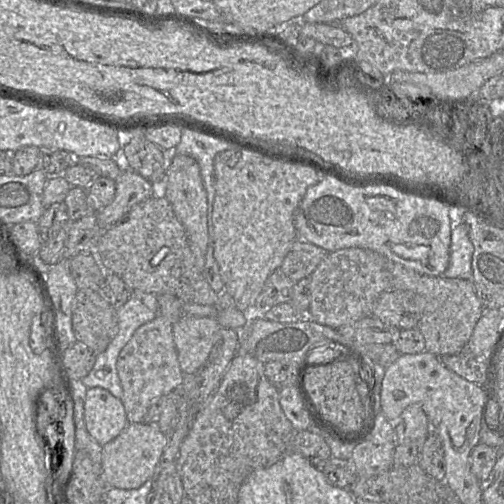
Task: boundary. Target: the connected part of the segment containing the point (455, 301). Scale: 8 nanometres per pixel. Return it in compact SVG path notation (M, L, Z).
M392 264L392 290L406 290L424 299L424 312L417 329L425 339L425 351L436 356L459 354L470 340L484 307L476 295L473 281L444 276L421 275L401 264Z

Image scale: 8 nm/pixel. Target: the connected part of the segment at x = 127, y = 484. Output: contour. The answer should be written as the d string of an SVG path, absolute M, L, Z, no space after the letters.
M128 423L121 434L102 447L102 470L107 487L138 489L152 478L164 447L166 435L157 428L141 423Z

